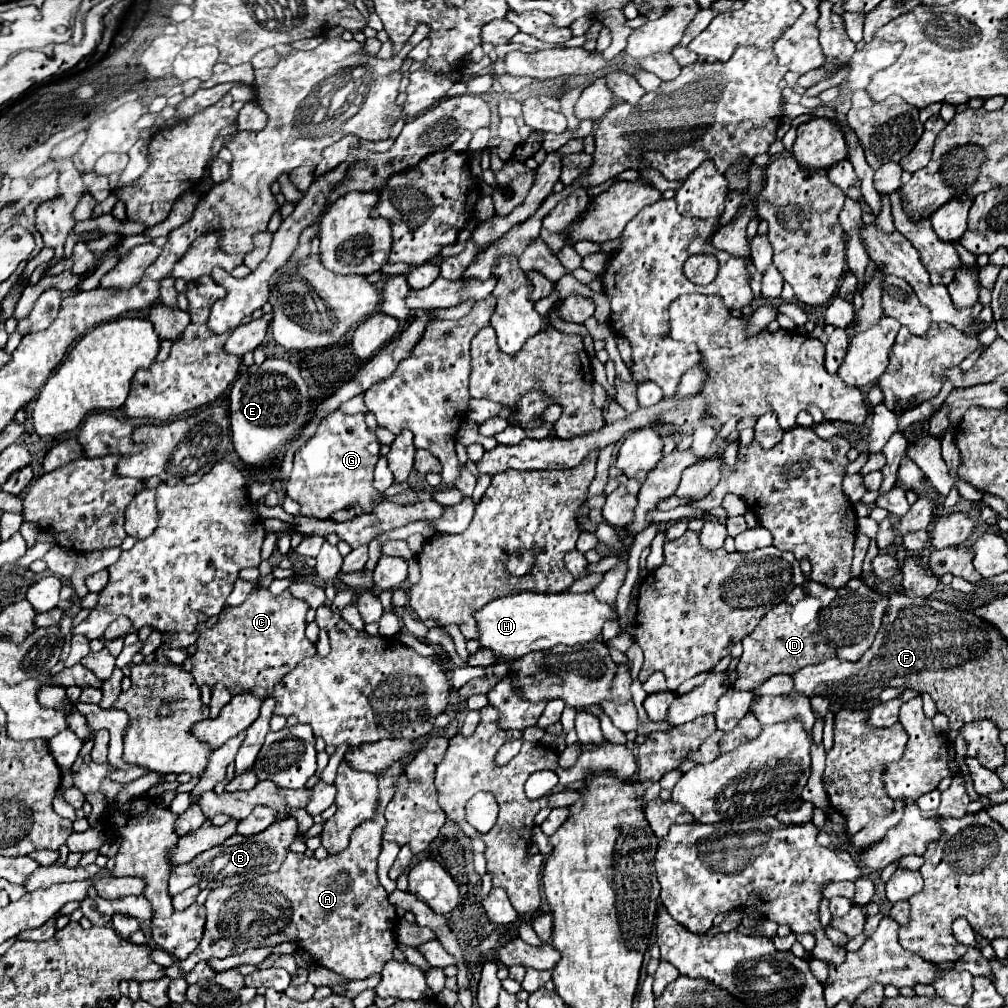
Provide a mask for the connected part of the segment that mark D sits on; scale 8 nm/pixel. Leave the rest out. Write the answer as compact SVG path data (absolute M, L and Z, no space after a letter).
M806 581L794 587L792 593L770 609L758 627L742 639L744 653L738 663L738 679L734 689L754 689L776 673L794 673L806 665L816 665L826 659L858 661L872 645L884 611L888 607L888 595L870 591L866 595L830 589L814 581Z

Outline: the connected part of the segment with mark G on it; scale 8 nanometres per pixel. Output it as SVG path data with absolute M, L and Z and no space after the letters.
M334 411L322 419L316 435L294 453L294 471L290 475L286 495L300 503L300 513L314 519L328 519L338 507L358 505L364 513L388 499L372 485L374 465L380 457L380 443L364 423L364 413L346 415Z

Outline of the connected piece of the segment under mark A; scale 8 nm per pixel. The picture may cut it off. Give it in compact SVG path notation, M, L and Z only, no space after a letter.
M392 765L380 775L380 809L368 821L364 821L358 829L354 829L350 837L350 845L338 853L328 855L326 859L306 857L288 853L282 867L274 873L266 873L256 877L254 881L246 881L234 887L220 887L210 891L206 899L206 927L204 937L194 953L188 959L166 969L166 977L184 977L198 961L208 957L230 957L238 955L248 947L274 947L282 941L294 941L302 951L308 951L314 957L314 963L324 965L348 979L366 979L372 973L380 973L382 967L392 959L392 951L396 947L394 923L396 923L396 907L388 903L388 893L378 883L376 877L376 859L382 843L382 829L386 825L384 809L388 801L394 797L394 781L404 773L404 765Z

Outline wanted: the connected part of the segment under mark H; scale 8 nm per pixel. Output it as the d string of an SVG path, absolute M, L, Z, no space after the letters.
M592 591L586 593L514 593L500 599L490 601L484 605L476 615L478 629L480 629L480 645L486 649L492 649L496 657L504 659L520 659L530 651L544 651L552 649L554 645L578 645L596 641L602 633L602 627L606 621L616 621L618 613L614 605L600 603Z

